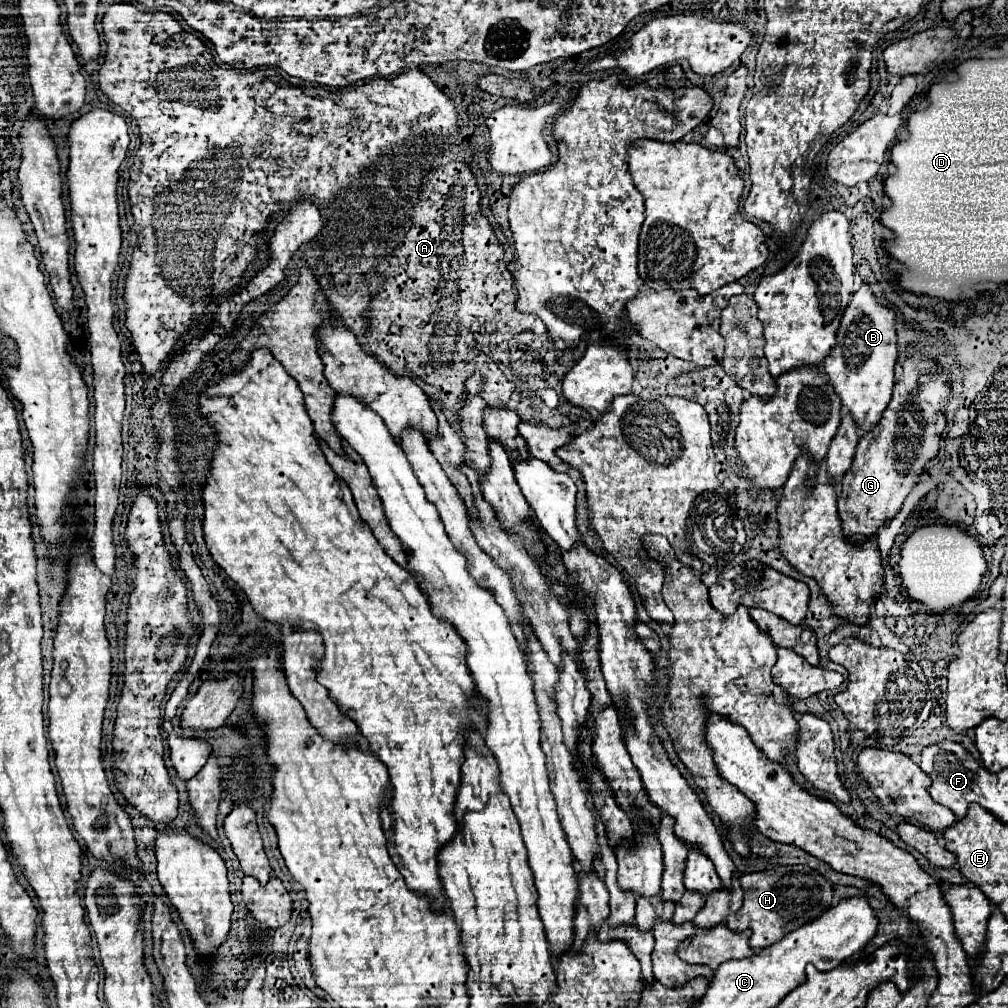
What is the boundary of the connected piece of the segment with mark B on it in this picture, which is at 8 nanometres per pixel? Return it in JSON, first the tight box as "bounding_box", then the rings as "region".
{"bounding_box":[823,284,897,432],"region":[[[861,284],[859,292],[853,294],[839,332],[833,354],[825,360],[823,370],[831,380],[833,390],[841,398],[841,406],[847,408],[853,422],[861,432],[869,432],[887,408],[895,384],[895,362],[897,362],[897,336],[895,336],[895,312],[887,306],[877,304],[871,288]]]}

